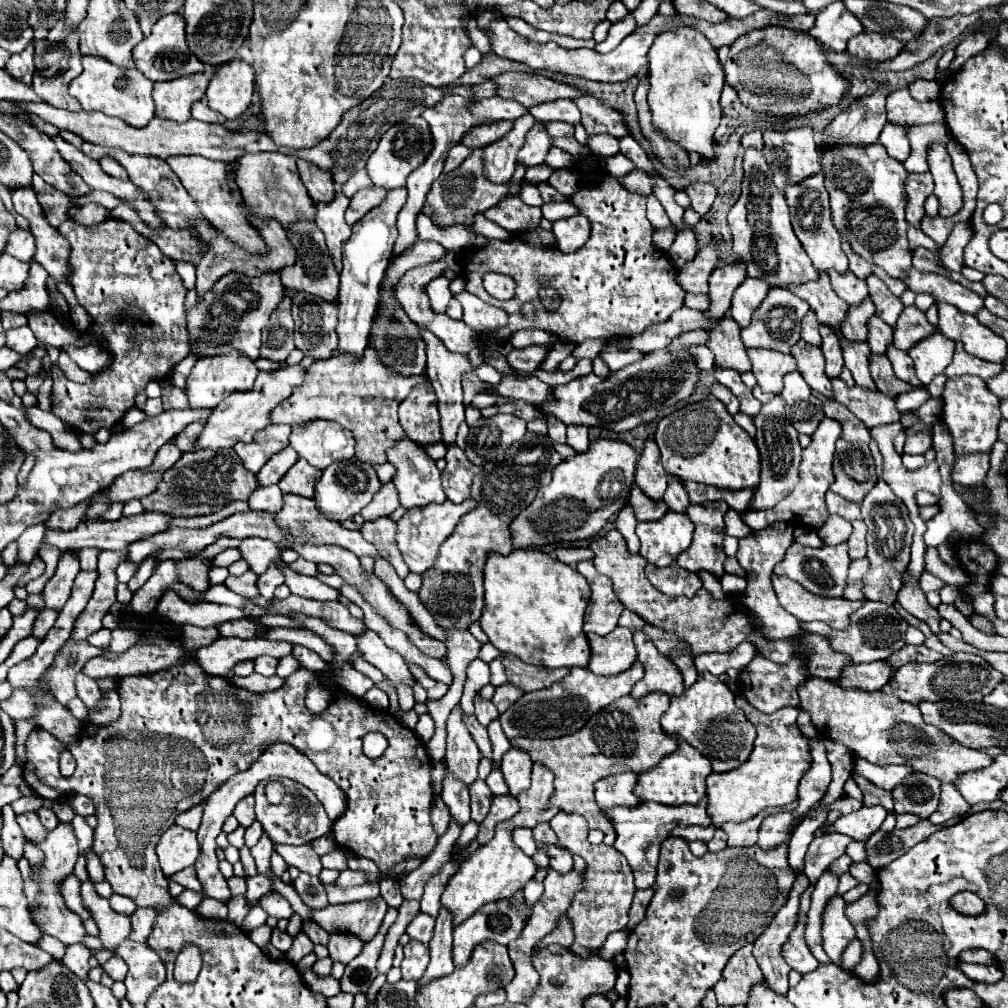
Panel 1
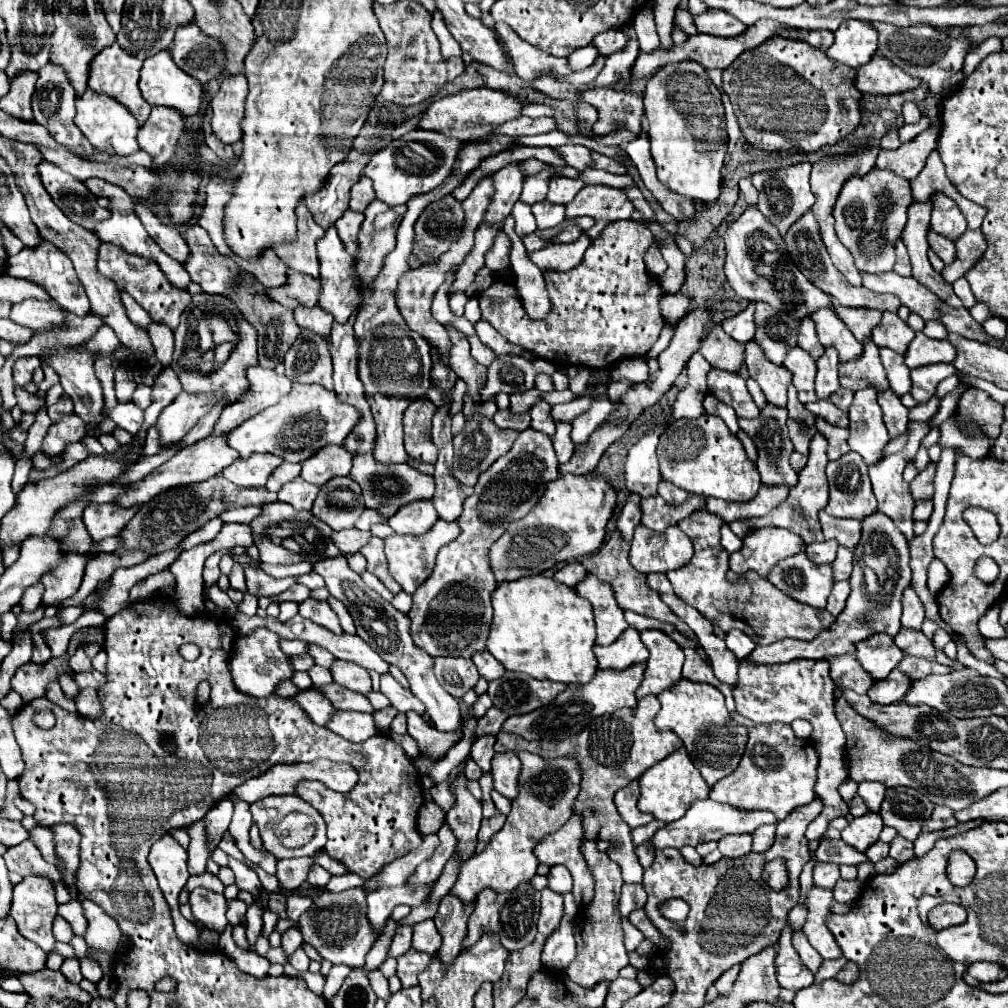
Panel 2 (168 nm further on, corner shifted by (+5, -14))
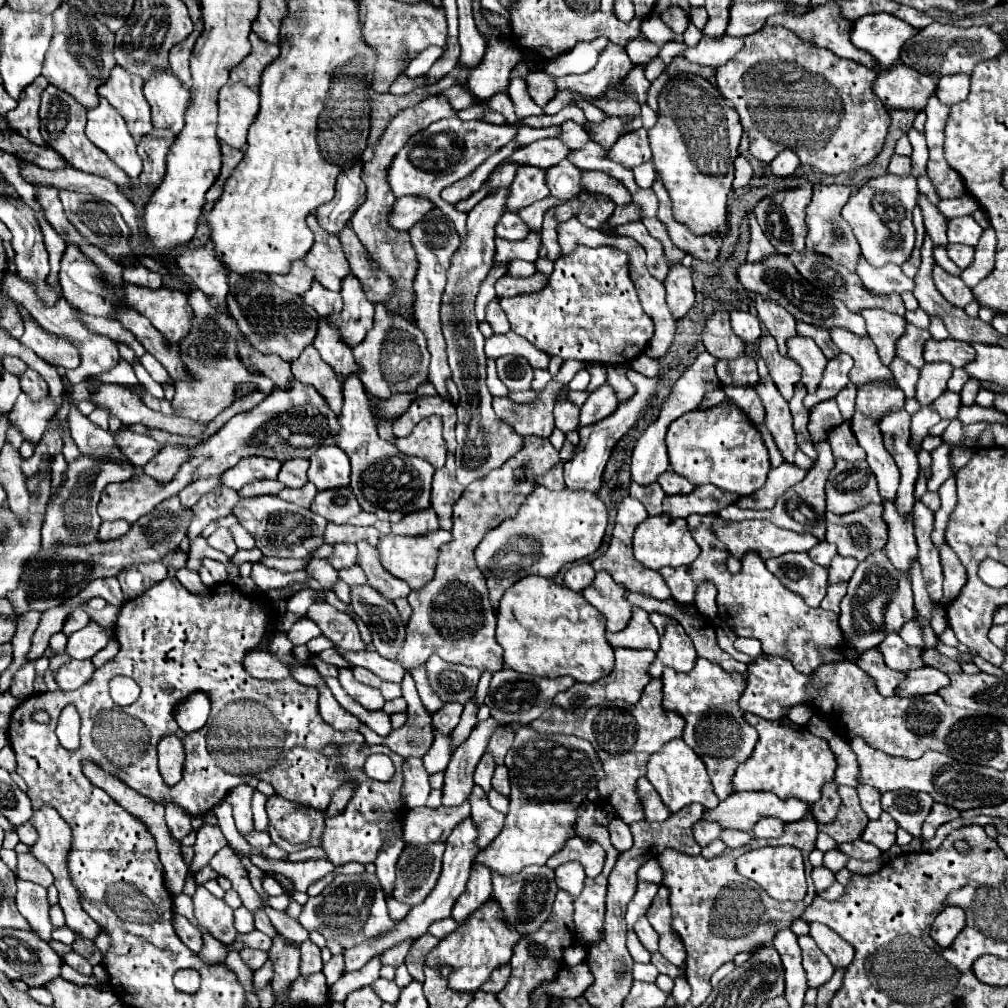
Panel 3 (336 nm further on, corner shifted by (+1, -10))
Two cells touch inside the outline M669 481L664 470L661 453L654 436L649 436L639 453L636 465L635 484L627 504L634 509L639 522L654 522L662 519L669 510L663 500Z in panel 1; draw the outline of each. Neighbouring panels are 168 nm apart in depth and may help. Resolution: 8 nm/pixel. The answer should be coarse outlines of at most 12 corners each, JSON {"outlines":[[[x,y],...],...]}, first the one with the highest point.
{"outlines":[[[654,436],[639,453],[635,485],[663,500],[669,481]],[[635,484],[627,504],[639,522],[658,521],[669,510]]]}

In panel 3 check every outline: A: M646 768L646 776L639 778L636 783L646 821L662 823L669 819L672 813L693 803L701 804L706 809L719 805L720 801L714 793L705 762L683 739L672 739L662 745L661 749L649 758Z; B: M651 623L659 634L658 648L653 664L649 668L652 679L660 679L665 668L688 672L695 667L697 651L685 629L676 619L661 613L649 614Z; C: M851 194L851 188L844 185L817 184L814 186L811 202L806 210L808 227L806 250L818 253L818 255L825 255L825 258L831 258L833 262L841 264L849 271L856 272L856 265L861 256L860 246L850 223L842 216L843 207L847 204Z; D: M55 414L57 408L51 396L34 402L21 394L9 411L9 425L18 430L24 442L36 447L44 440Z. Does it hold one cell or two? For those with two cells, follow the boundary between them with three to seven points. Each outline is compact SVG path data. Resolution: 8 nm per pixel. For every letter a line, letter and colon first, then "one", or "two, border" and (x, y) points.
A: two, border (646, 775), (650, 784), (672, 812)
B: one
C: one
D: one

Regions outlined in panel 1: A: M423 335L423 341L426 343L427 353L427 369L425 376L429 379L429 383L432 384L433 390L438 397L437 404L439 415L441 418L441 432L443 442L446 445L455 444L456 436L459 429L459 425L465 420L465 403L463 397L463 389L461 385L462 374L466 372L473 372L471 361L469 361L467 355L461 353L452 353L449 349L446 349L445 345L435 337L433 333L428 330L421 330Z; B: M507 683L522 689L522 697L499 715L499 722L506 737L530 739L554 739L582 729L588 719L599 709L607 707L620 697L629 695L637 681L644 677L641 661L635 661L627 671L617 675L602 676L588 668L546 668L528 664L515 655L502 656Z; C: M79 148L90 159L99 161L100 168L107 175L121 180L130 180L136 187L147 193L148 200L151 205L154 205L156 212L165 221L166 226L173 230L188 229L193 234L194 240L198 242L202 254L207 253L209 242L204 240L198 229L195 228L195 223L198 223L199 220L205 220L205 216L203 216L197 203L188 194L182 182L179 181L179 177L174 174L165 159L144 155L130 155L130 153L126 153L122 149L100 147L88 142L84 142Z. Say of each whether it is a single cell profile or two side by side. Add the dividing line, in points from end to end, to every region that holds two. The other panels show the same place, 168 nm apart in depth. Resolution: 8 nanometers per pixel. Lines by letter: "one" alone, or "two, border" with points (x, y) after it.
A: one
B: two, border (569, 669), (566, 676), (550, 686), (531, 690), (523, 694)
C: two, border (98, 160), (103, 156), (110, 156), (126, 171), (129, 179)

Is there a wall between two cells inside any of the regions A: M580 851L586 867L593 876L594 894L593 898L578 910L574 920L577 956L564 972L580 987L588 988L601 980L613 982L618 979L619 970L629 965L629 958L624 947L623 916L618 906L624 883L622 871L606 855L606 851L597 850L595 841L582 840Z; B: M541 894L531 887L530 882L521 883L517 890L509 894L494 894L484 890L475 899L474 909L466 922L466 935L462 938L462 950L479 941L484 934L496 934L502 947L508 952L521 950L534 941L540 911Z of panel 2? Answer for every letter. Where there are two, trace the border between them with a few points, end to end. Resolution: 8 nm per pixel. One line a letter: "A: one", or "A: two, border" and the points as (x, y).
A: one
B: one

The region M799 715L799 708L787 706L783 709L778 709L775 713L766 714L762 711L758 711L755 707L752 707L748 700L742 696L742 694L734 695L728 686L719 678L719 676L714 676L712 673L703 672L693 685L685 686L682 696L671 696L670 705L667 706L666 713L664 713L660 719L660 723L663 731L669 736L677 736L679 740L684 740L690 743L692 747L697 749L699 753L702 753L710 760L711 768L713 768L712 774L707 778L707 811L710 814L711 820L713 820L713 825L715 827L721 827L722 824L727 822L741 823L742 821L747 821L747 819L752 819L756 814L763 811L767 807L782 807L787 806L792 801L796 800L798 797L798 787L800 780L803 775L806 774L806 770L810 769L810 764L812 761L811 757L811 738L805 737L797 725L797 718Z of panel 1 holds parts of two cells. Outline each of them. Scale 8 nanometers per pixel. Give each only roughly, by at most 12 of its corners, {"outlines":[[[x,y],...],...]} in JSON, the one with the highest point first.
{"outlines":[[[703,672],[660,719],[713,772],[752,753],[756,728],[735,695]],[[742,694],[754,724],[740,767],[707,778],[717,828],[792,803],[812,761],[799,708],[766,714]]]}

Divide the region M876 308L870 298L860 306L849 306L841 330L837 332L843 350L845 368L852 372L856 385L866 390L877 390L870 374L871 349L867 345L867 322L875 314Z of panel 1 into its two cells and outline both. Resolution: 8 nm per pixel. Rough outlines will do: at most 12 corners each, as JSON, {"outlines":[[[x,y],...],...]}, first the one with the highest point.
{"outlines":[[[870,298],[849,306],[842,337],[867,342],[867,322],[876,308]],[[837,332],[845,368],[856,385],[877,390],[870,374],[867,342],[851,342]]]}

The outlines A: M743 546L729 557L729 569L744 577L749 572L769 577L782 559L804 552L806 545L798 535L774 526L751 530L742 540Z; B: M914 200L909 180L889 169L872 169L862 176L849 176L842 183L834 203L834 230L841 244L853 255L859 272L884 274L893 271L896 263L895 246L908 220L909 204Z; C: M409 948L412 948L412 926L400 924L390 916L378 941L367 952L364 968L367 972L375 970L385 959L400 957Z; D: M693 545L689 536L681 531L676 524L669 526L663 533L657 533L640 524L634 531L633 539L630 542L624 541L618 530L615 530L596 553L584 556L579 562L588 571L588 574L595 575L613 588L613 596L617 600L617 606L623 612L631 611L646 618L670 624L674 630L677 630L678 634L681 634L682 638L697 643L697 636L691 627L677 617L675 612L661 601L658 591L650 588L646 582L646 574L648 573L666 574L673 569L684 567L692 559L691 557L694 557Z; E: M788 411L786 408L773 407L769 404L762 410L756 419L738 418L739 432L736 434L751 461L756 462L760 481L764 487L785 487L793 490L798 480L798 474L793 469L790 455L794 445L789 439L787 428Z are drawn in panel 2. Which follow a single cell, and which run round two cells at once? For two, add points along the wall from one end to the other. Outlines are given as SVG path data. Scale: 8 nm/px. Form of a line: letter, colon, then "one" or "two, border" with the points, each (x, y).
A: one
B: one
C: two, border (399, 923), (391, 937), (388, 951), (389, 956)
D: two, border (630, 542), (628, 560), (634, 568), (645, 574)
E: two, border (740, 430), (752, 441), (757, 453), (756, 461)

